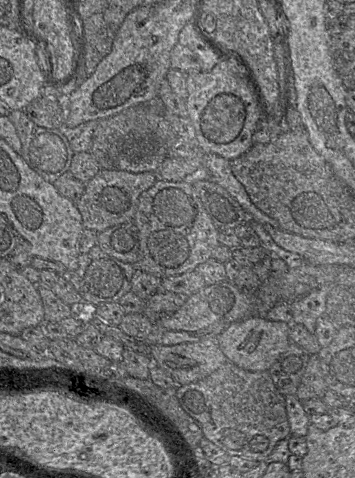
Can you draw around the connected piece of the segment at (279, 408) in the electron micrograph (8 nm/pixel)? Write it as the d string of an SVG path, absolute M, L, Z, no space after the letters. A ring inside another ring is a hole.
M226 361L205 378L179 385L176 396L187 414L198 422L204 438L229 456L264 461L279 441L291 436L285 396L279 393L268 371L247 371Z

